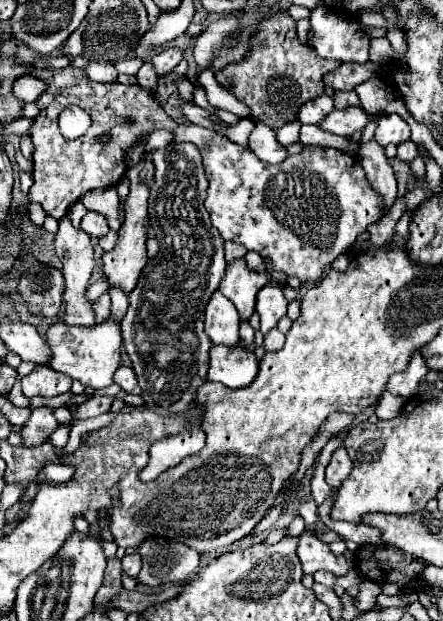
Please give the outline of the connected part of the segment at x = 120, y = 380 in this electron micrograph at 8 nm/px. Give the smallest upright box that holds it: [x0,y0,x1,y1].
[114,366,142,394]

